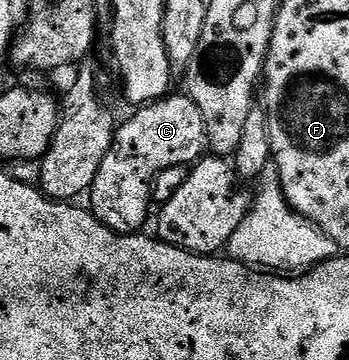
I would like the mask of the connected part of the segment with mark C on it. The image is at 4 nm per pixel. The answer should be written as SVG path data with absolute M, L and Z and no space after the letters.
M166 95L151 105L142 105L134 112L137 113L134 117L122 120L118 124L117 134L113 136L111 151L107 151L103 163L99 165L99 175L95 175L95 183L87 194L87 205L104 225L111 227L111 231L141 233L149 217L149 205L154 204L153 184L157 176L167 171L167 167L189 167L206 156L209 140L207 127L203 123L203 111L199 111L199 107L195 107L187 95L173 96Z

